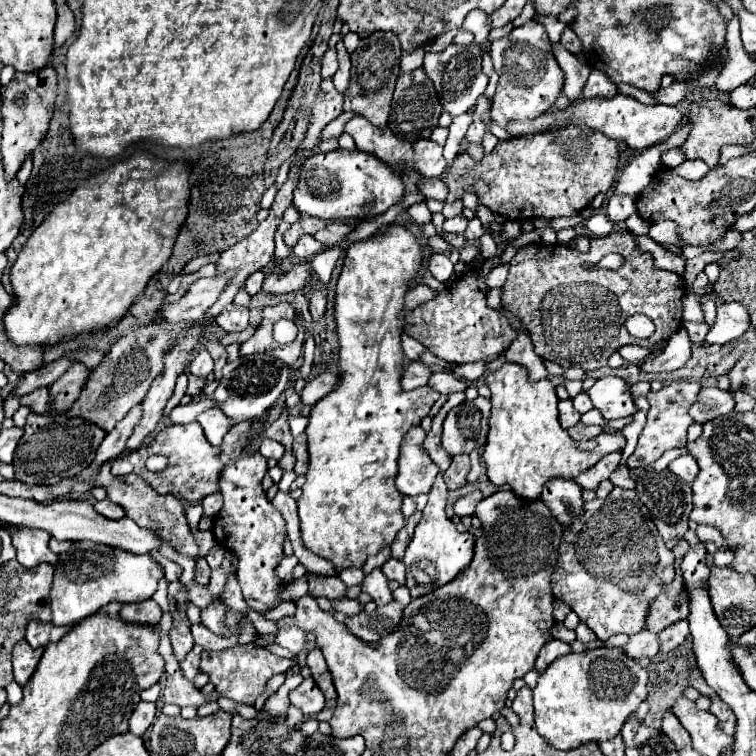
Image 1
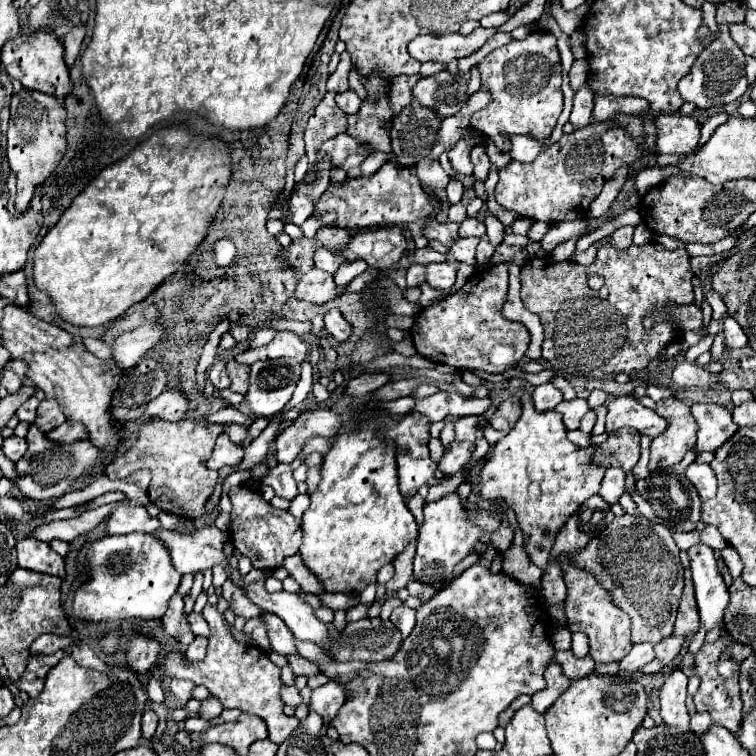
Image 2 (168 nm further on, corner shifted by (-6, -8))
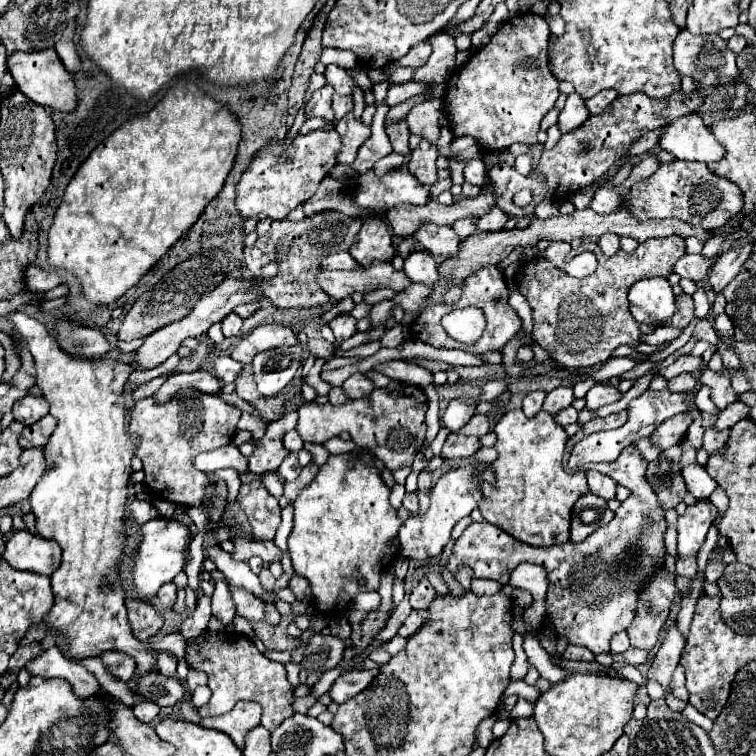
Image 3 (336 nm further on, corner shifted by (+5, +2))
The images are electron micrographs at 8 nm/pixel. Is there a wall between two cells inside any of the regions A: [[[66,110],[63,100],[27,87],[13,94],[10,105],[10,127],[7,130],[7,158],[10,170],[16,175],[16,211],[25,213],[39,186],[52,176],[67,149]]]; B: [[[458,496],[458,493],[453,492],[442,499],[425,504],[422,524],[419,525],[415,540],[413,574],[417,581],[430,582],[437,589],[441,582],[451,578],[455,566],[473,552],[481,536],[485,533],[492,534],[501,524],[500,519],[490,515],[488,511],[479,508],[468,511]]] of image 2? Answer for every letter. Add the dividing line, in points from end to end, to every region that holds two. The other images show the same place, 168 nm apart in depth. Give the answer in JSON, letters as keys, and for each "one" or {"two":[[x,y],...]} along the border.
{"A":"one","B":"one"}

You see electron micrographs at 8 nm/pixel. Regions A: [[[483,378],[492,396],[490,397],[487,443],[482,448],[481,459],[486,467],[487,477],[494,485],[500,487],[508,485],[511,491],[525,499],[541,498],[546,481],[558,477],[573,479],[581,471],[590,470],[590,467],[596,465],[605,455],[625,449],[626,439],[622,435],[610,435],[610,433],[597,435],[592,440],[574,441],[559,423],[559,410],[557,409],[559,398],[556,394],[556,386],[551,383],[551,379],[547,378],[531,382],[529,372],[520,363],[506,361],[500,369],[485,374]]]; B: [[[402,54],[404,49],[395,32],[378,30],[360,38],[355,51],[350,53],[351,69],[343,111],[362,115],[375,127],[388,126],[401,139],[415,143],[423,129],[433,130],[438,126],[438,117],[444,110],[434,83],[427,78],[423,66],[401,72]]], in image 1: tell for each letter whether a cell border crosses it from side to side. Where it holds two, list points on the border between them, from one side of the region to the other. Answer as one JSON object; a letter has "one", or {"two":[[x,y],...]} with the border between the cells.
{"A":"one","B":{"two":[[401,72],[396,78],[390,101],[387,125]]}}

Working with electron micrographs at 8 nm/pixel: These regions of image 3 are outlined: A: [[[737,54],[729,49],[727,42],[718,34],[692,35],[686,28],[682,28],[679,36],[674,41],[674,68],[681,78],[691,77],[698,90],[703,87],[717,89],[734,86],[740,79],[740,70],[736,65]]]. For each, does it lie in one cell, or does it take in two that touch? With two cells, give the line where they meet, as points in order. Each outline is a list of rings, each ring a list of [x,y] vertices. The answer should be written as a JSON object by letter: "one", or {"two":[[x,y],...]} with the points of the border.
{"A":"one"}

